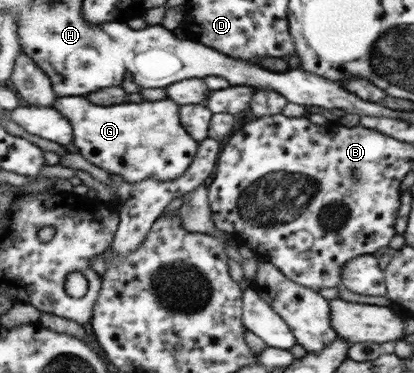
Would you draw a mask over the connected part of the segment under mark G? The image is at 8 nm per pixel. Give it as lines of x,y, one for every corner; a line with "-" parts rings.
58,96
57,99
52,103
52,107
59,110
61,115
68,117
69,123
72,125
73,130
73,145
79,150
80,155
92,165
99,167
101,170
105,170
109,174
116,174
121,176
123,180
130,184
135,184
139,181
145,181
145,179
155,179
161,183
169,183
175,182
179,178
182,178
184,174
186,174
187,169
190,168
191,163
194,162
194,159
198,156
198,151
200,150
200,142
196,140
194,136
190,135
190,132
186,130
182,126
181,120
181,107
175,103
172,99
167,97
163,98
162,100
156,101
143,101
143,102
127,102
127,103
119,103
119,104
111,104
109,107
103,107
103,104
94,104
91,103
85,96
67,96
61,97

